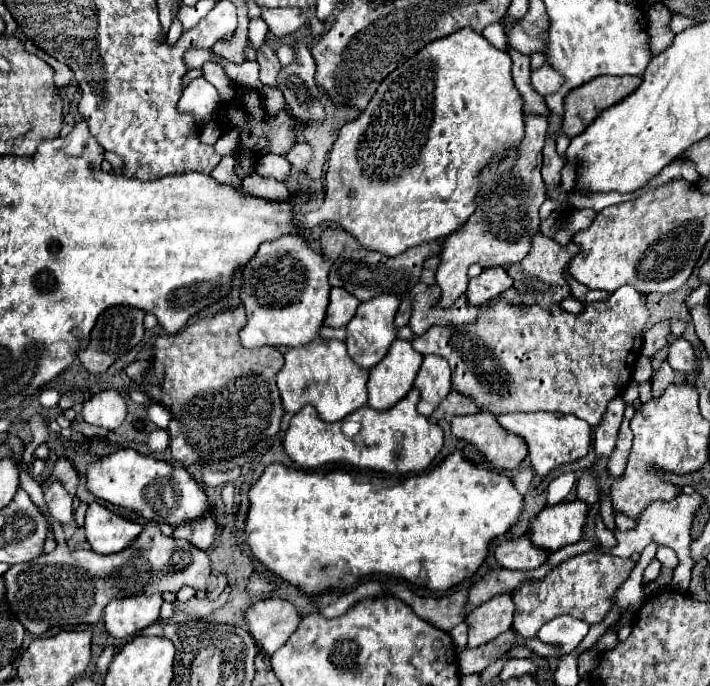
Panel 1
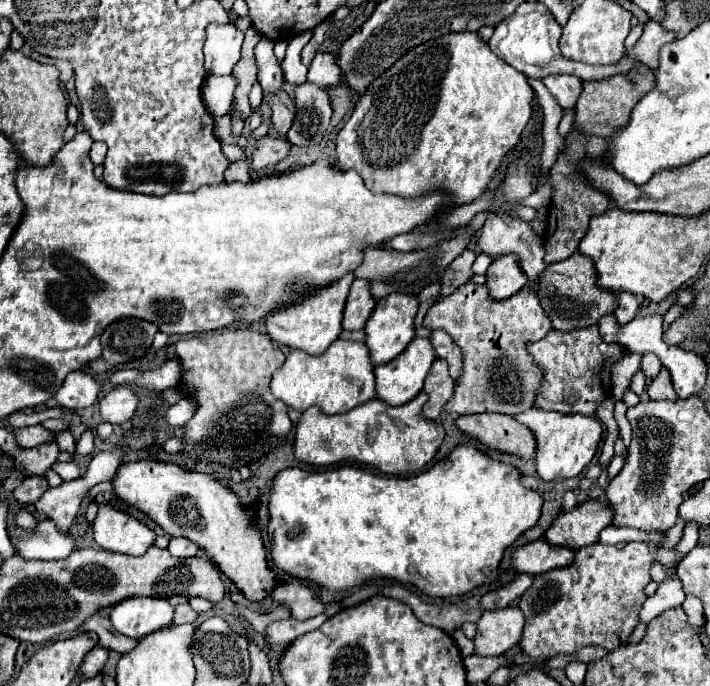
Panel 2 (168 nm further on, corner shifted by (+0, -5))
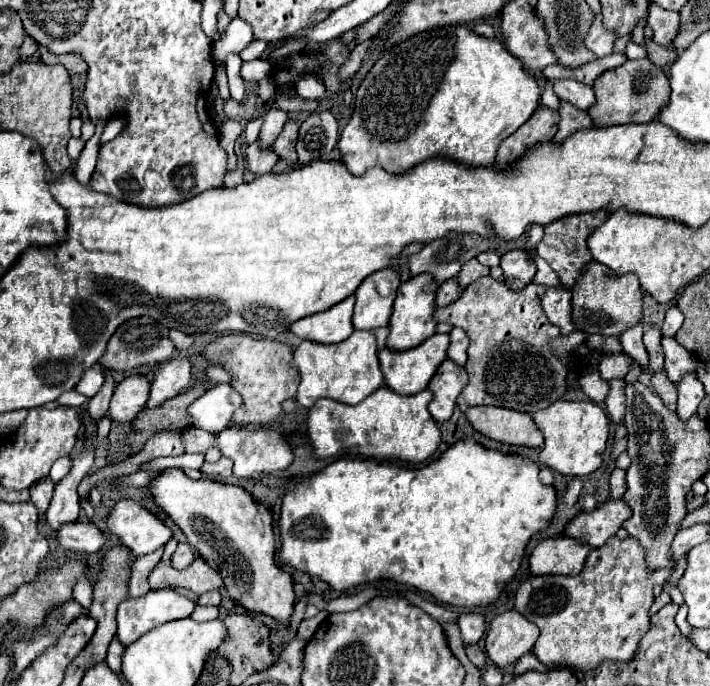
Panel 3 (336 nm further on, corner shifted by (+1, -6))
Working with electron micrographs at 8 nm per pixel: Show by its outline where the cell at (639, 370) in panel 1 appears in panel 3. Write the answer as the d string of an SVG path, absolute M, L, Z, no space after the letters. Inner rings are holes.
M652 326L644 332L644 346L646 346L646 352L648 352L648 368L652 374L660 372L662 370L662 364L664 364L664 356L662 356L662 346L660 346L660 340L662 340L662 334L660 334L660 328Z

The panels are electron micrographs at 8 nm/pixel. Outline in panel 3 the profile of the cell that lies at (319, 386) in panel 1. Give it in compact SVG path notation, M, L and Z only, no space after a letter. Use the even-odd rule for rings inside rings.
M352 332L344 342L332 346L316 346L314 342L302 342L292 354L292 368L298 370L300 384L296 402L304 408L312 408L316 400L330 398L354 406L368 398L382 386L382 372L376 356L376 338L372 332Z

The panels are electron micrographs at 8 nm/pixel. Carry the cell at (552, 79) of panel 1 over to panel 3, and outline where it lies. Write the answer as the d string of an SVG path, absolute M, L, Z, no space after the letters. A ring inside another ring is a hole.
M552 80L552 88L560 100L566 100L580 110L588 110L594 104L592 86L586 86L578 80Z

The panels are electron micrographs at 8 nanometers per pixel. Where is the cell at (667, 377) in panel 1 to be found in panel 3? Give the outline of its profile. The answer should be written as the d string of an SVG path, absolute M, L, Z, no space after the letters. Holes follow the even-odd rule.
M656 372L652 374L652 386L654 386L654 392L662 398L662 402L666 404L666 408L670 410L676 410L676 398L678 398L678 392L676 392L676 386L668 380L668 376L662 372Z

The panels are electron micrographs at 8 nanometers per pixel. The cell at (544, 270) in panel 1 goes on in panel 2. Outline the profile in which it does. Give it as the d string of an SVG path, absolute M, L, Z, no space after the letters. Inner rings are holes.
M575 251L569 259L553 263L541 277L541 289L537 289L539 301L545 313L551 317L553 327L559 331L573 331L589 325L597 325L603 315L611 315L617 307L617 295L597 287L597 269L593 259Z

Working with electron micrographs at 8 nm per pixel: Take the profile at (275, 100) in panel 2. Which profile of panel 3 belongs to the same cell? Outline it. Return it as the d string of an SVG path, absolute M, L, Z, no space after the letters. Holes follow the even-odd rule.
M288 120L282 128L282 132L278 134L278 138L274 140L274 152L282 158L282 160L288 160L288 162L296 162L296 150L294 150L294 144L296 144L296 136L298 136L298 126L300 122L298 120Z

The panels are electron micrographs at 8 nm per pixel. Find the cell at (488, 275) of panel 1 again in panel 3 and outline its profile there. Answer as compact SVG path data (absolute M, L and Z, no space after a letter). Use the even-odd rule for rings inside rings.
M510 250L502 256L500 268L504 270L504 282L510 290L522 290L536 274L536 264L524 250Z

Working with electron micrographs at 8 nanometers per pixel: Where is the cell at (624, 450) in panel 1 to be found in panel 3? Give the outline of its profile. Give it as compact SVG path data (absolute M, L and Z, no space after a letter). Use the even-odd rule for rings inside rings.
M610 380L610 392L604 400L606 412L614 424L620 424L624 420L624 380Z

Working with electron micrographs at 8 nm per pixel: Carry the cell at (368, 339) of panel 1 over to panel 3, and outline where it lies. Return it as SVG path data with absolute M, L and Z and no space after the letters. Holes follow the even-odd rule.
M414 276L406 282L400 284L396 300L394 300L394 308L392 308L392 316L388 322L390 334L386 338L386 348L388 350L408 350L414 348L416 344L424 342L426 338L430 338L434 334L436 322L432 318L434 314L434 294L436 294L436 282L430 276Z

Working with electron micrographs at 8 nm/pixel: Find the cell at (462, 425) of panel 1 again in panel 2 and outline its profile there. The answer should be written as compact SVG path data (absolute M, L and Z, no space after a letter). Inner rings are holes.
M499 413L461 415L457 417L457 427L493 449L519 455L523 459L535 457L535 437L515 417Z

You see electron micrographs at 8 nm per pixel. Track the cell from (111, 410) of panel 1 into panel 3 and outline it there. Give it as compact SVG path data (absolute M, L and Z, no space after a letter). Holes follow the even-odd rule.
M128 376L116 388L110 400L110 418L116 422L132 422L148 400L150 382L144 376Z

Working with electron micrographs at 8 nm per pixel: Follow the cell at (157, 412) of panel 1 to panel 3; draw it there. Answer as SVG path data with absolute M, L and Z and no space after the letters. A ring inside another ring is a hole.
M216 384L188 406L188 418L192 426L218 434L228 426L230 416L240 406L240 402L242 398L236 394L236 390L232 390L232 386Z

